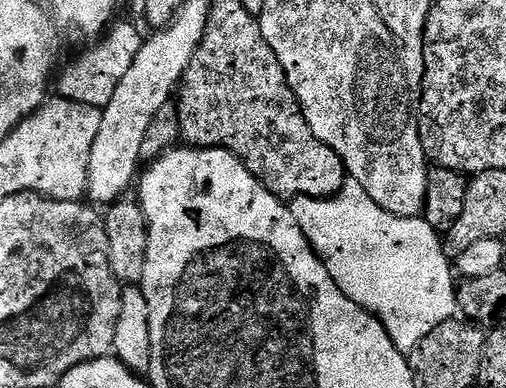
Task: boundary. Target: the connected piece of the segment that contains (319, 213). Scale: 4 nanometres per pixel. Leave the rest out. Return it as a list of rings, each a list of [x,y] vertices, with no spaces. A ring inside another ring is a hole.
[[[345,191],[331,198],[299,197],[294,204],[296,220],[320,259],[327,263],[328,270],[340,289],[358,306],[362,306],[384,323],[384,328],[400,352],[419,353],[420,345],[436,329],[449,323],[458,312],[458,280],[457,277],[452,277],[453,265],[448,265],[448,256],[440,245],[441,233],[434,231],[427,219],[420,216],[395,216],[384,210],[378,202],[374,202],[374,198],[370,198],[367,192],[355,191]]]

